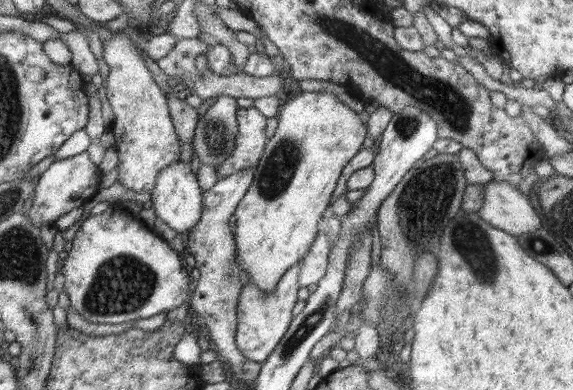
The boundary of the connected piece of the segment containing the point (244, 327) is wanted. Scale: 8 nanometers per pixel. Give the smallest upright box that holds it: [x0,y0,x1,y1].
[236,263,301,363]

